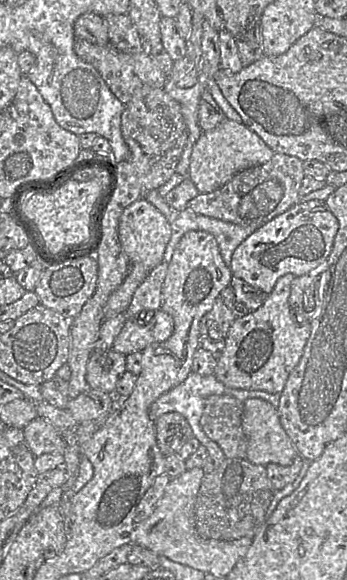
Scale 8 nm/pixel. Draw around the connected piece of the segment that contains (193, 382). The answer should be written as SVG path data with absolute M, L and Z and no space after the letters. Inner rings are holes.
M191 372L184 382L172 388L151 404L149 408L149 416L152 420L155 420L160 415L168 412L176 412L183 415L191 426L194 438L199 440L199 442L205 446L211 439L202 430L200 426L200 418L203 413L204 400L210 395L230 395L240 400L242 403L249 398L260 398L272 404L276 409L279 405L280 396L280 394L272 394L260 390L230 388L218 381L214 374L201 376L195 372Z

